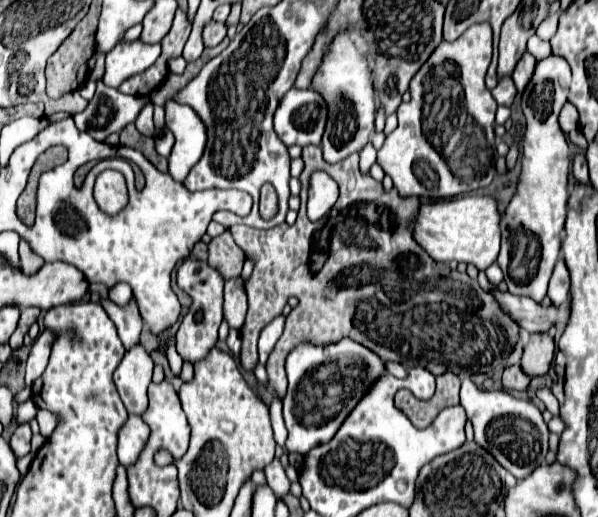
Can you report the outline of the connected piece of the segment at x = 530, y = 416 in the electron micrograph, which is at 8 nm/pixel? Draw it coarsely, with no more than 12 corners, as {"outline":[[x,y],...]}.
{"outline":[[472,380],[460,404],[476,442],[516,478],[548,454],[550,430],[530,400]]}

